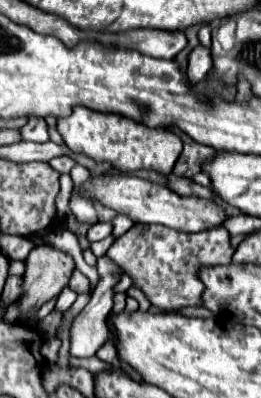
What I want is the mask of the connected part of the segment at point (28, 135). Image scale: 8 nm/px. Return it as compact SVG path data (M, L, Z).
M32 117L32 121L28 121L28 123L20 129L20 135L22 135L22 141L38 141L38 143L44 143L44 141L50 139L46 121L40 121L40 119L36 119L36 117Z

